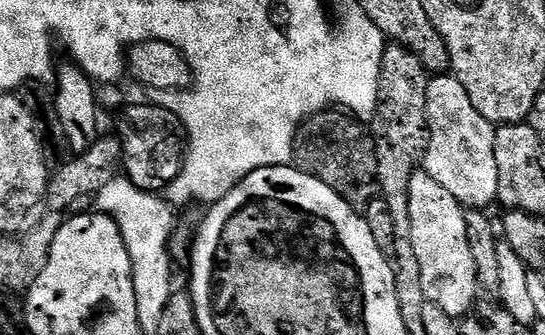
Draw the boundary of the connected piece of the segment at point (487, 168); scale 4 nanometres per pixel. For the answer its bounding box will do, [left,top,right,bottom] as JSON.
[422,74,498,210]

